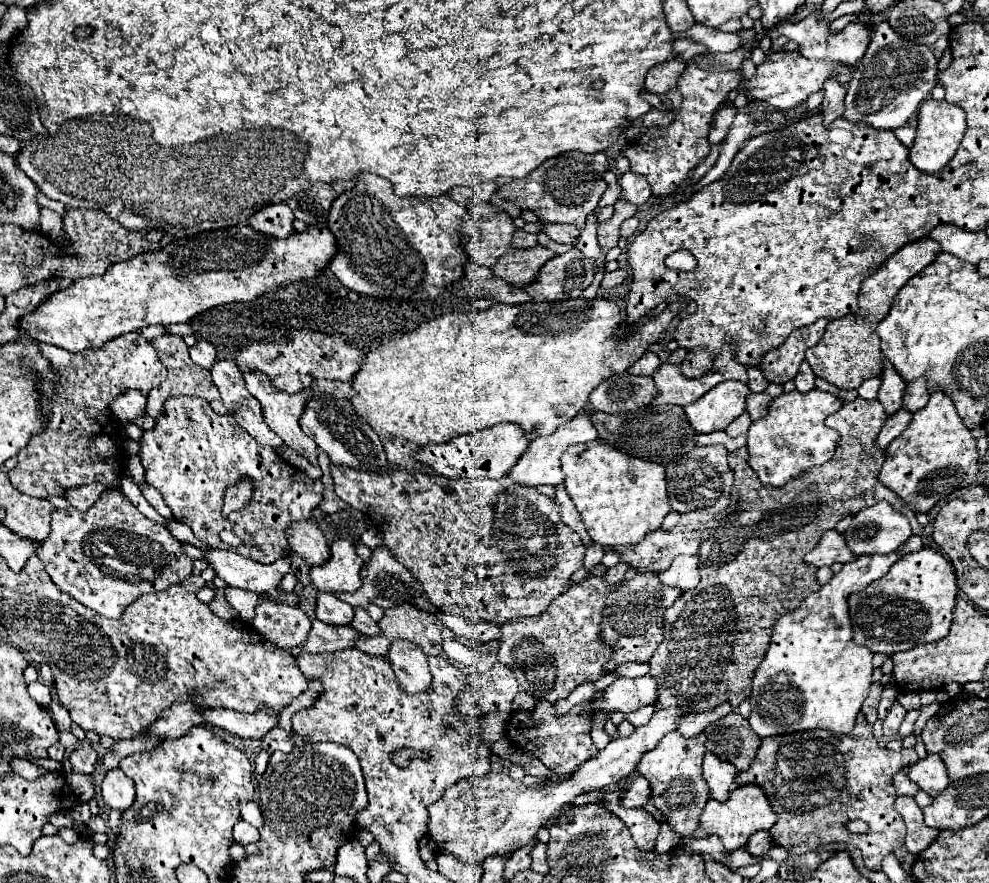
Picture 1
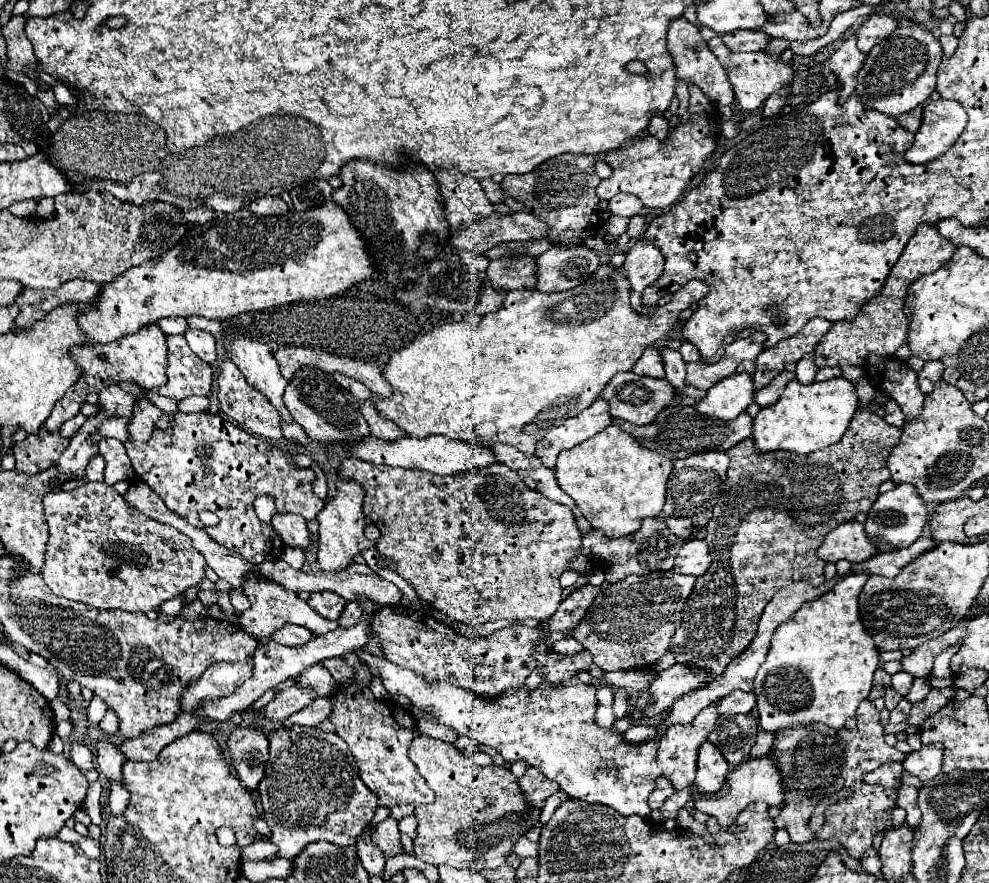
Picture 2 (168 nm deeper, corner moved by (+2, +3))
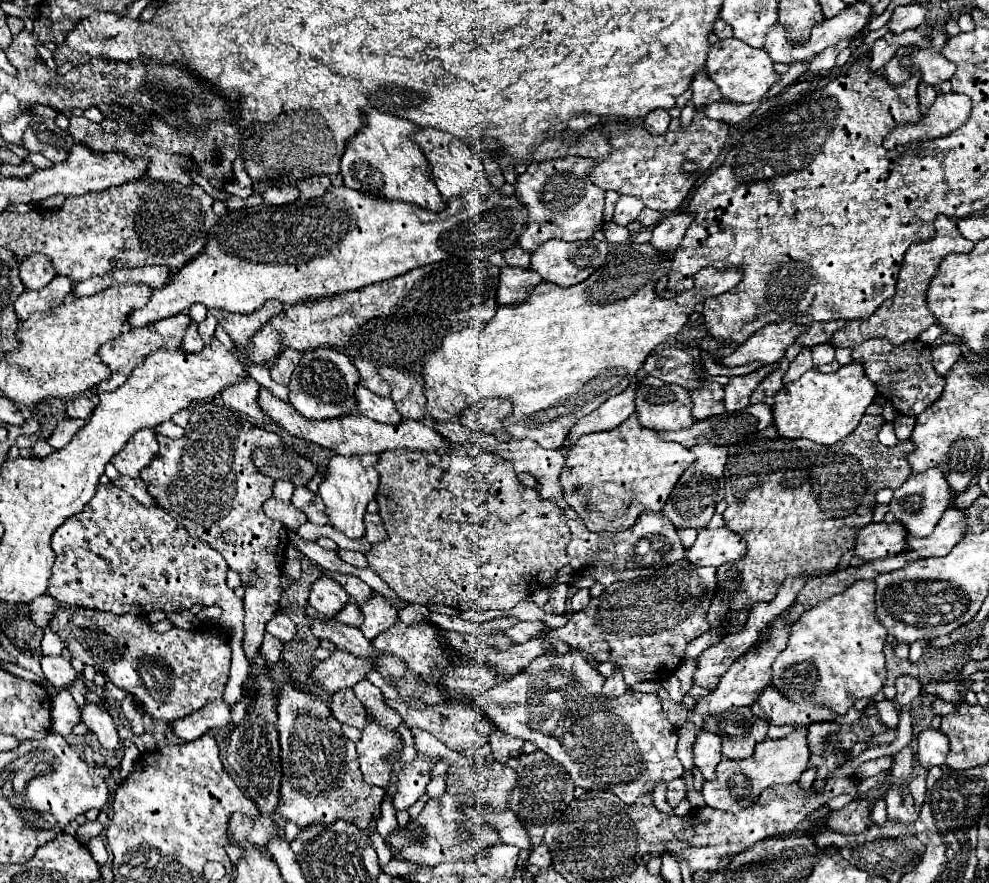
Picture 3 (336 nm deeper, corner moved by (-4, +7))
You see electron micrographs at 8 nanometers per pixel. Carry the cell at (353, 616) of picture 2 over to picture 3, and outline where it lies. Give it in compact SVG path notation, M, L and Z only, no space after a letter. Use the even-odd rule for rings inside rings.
M347 602L345 604L345 608L335 616L335 620L337 622L341 622L341 624L349 624L349 626L361 626L361 622L363 622L363 618L361 618L361 610L357 610L357 606L353 604L353 602Z

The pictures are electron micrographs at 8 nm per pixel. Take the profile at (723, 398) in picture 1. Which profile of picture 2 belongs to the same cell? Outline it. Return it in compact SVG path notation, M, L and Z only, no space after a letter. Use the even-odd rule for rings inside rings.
M731 374L729 378L719 380L705 398L699 400L693 408L699 414L719 418L723 422L735 420L747 406L753 402L753 380L747 374Z

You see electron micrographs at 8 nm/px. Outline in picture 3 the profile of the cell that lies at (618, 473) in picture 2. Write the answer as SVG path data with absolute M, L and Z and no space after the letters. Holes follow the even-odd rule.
M631 414L615 430L581 436L571 448L561 472L567 504L591 532L621 532L635 524L641 512L659 512L681 474L695 462L695 454L681 444L661 440L655 430L639 424Z

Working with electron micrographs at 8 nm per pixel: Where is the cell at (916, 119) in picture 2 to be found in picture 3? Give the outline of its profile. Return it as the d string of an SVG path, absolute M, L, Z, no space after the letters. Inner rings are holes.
M925 82L919 84L919 106L921 106L921 112L923 112L923 114L925 114L925 110L933 104L935 96L937 96L937 90L935 90L933 86L929 86L929 84L925 84Z

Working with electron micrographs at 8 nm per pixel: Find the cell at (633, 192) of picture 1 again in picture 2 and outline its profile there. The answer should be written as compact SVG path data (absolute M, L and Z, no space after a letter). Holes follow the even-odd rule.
M617 194L615 198L609 200L609 210L611 210L611 214L617 214L617 216L631 218L631 216L639 214L641 208L643 208L643 202L633 194Z

